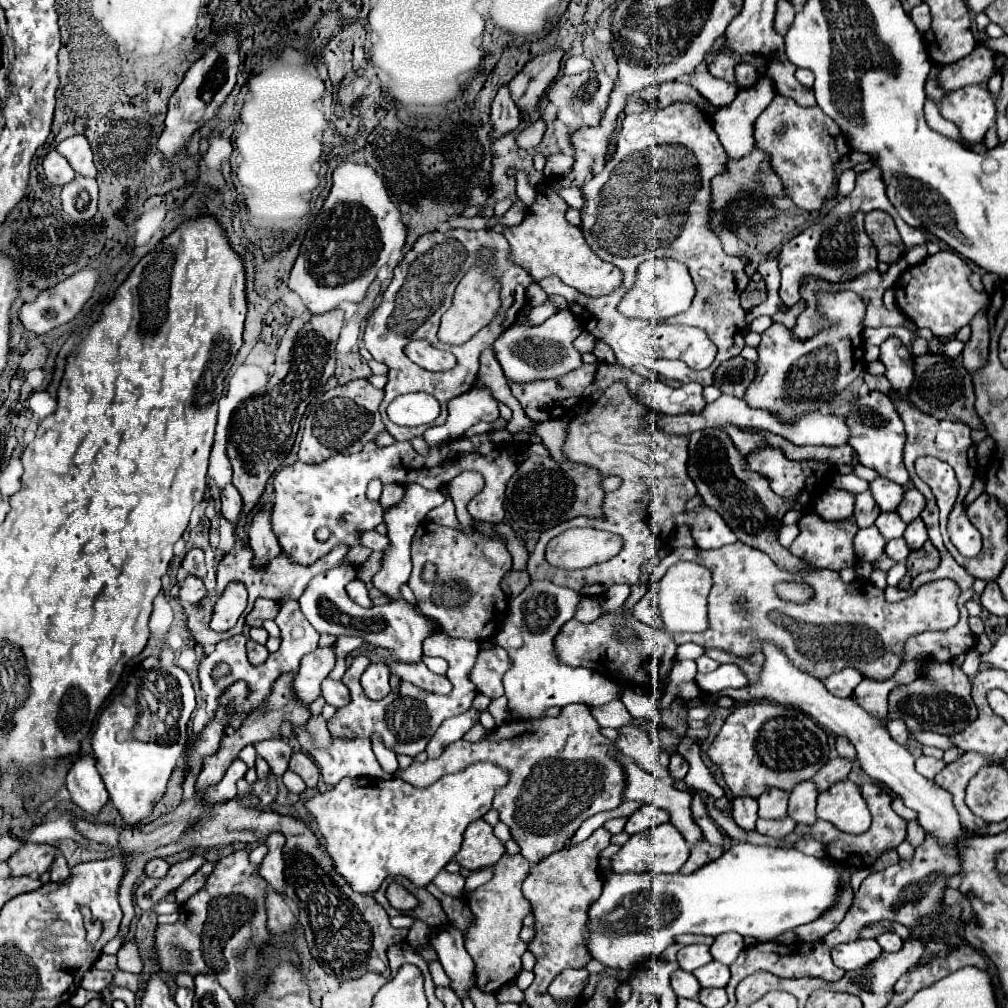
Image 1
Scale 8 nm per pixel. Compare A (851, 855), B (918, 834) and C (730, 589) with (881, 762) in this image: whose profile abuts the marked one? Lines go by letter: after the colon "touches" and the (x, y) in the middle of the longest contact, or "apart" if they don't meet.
A: touches (881, 785)
B: touches (921, 826)
C: touches (791, 661)

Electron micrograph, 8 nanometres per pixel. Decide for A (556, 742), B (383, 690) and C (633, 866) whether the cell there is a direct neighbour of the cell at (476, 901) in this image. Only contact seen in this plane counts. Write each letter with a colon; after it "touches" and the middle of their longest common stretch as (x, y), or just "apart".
A: touches (525, 858)
B: apart
C: apart

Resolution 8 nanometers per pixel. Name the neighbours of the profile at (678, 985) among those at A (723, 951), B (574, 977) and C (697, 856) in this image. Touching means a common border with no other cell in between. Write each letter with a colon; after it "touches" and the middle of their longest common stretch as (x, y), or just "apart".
A: apart
B: apart
C: apart

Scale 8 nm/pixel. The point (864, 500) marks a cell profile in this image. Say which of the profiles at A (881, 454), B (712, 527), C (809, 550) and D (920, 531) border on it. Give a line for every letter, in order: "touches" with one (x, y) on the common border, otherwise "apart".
A: apart
B: apart
C: touches (855, 522)
D: apart

